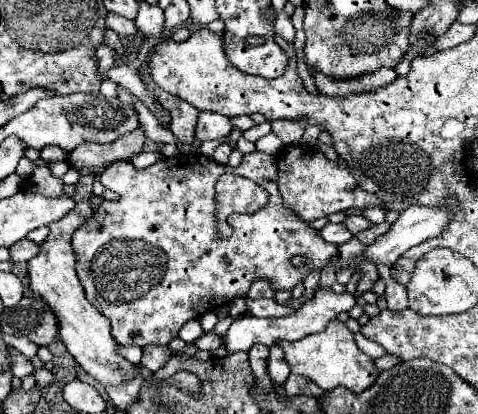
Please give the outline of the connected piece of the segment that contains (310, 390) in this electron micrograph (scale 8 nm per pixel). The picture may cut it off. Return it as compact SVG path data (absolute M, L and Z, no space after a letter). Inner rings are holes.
M290 374L284 388L286 388L288 396L302 396L302 394L304 396L322 396L324 394L324 390L318 388L312 380L306 380L304 376L298 376L298 374Z

